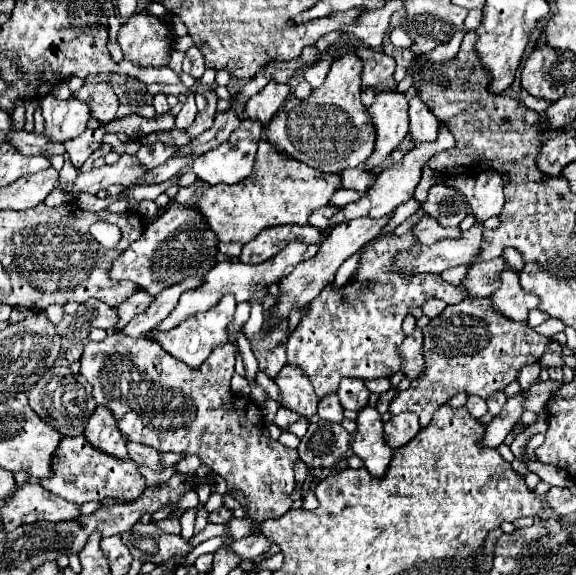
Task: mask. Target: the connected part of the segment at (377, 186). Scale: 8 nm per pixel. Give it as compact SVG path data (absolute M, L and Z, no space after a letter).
M440 125L440 131L438 131L438 139L434 143L418 143L414 149L410 149L404 159L400 163L392 163L392 165L386 165L374 179L374 187L370 187L370 191L364 193L364 197L360 197L358 201L354 203L348 203L344 205L332 219L330 219L330 227L336 227L338 223L346 223L346 221L352 221L356 217L372 217L372 219L378 219L378 217L386 217L390 215L400 203L406 203L408 199L412 199L414 195L414 189L420 181L420 175L422 175L422 167L424 163L428 163L428 159L438 153L438 151L444 151L448 147L454 147L454 137L450 135L450 131Z

